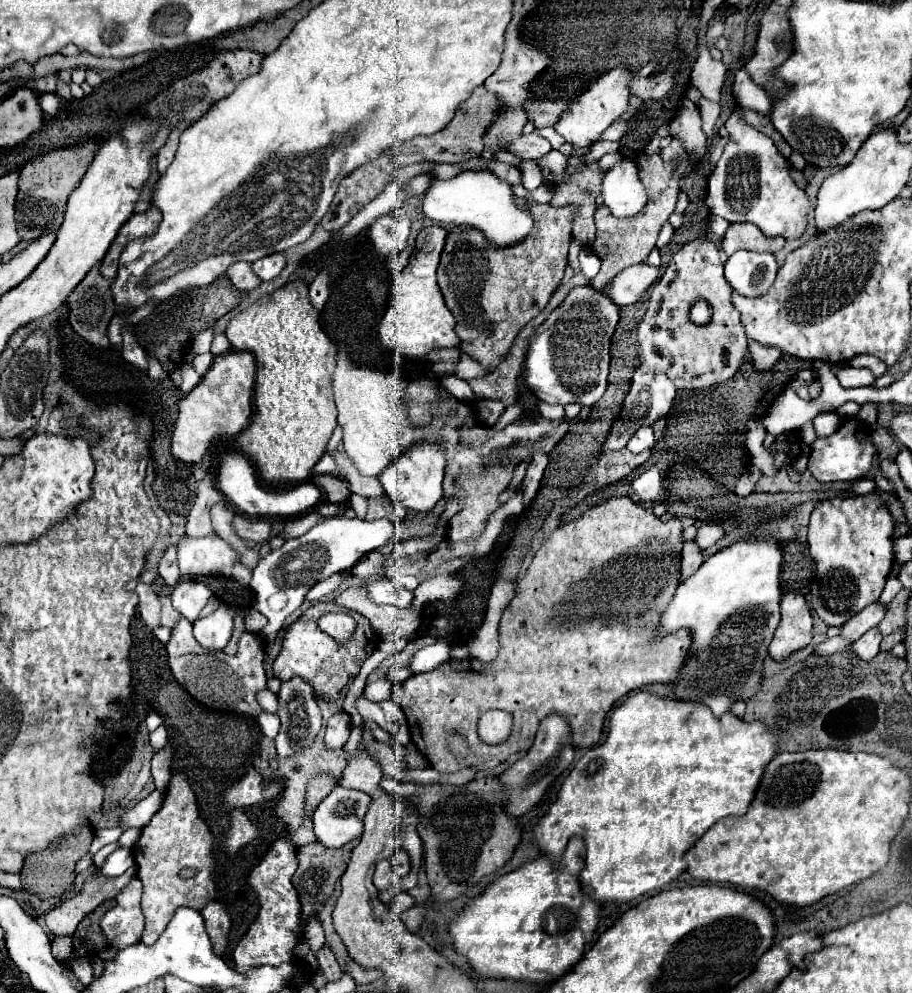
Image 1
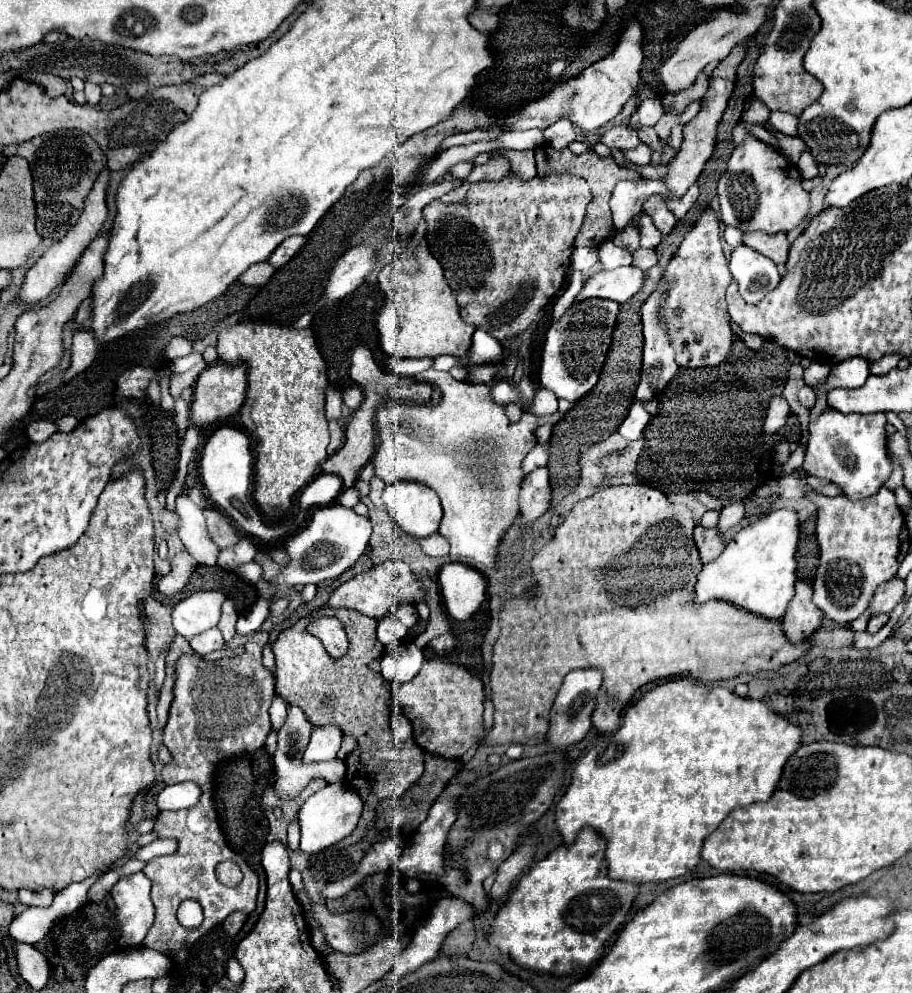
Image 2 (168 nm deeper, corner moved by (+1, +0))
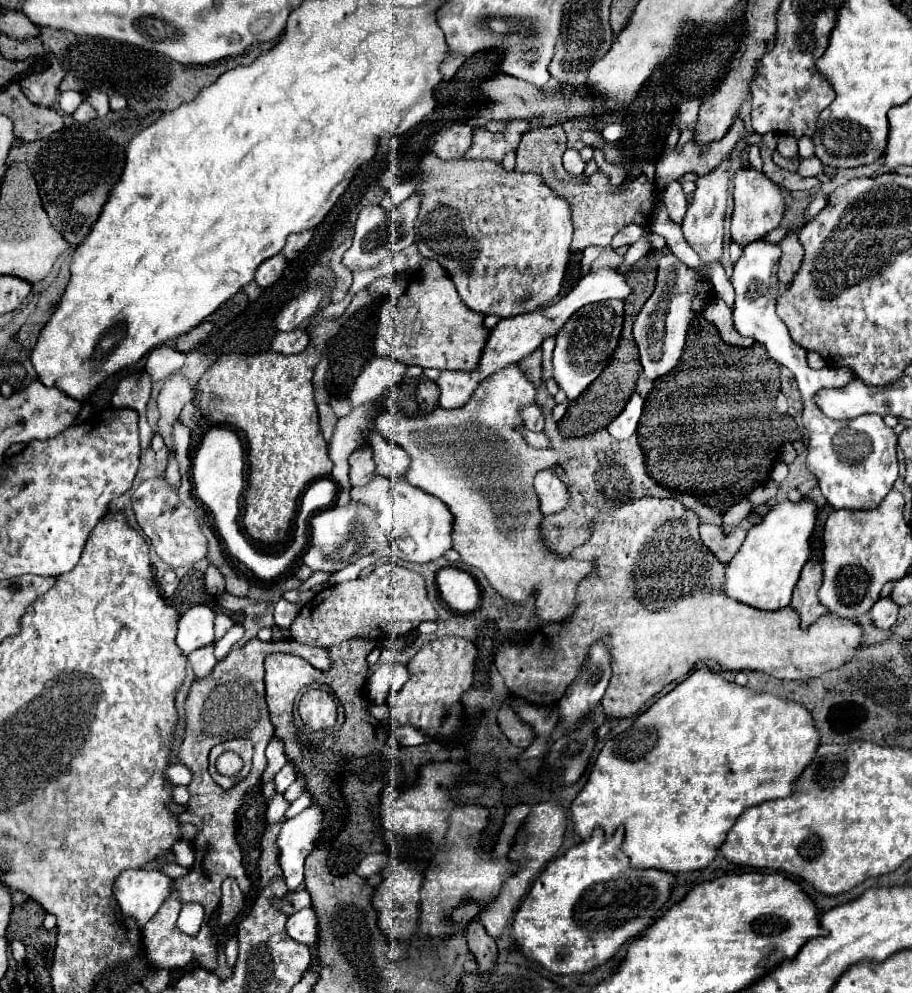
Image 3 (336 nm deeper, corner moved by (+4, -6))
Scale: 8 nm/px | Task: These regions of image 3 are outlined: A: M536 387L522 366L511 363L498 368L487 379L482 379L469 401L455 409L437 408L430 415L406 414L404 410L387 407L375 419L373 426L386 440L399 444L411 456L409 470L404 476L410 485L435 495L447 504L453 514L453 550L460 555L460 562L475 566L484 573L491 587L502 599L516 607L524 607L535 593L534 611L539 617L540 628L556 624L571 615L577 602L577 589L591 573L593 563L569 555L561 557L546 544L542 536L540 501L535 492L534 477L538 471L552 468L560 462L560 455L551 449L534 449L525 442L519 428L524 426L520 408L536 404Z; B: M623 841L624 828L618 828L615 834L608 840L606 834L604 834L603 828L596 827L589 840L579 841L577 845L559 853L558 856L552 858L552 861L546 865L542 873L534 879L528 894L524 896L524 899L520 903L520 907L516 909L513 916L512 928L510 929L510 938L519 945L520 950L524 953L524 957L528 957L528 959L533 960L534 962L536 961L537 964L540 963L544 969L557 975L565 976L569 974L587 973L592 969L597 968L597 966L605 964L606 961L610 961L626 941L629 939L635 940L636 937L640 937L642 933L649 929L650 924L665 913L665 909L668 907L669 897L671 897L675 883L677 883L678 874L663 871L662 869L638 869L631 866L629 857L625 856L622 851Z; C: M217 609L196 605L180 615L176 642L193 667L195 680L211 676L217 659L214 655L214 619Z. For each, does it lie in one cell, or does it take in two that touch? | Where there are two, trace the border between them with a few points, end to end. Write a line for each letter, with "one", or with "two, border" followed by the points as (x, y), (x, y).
A: one
B: one
C: two, border (213, 644), (211, 643), (200, 649), (192, 650), (185, 655)

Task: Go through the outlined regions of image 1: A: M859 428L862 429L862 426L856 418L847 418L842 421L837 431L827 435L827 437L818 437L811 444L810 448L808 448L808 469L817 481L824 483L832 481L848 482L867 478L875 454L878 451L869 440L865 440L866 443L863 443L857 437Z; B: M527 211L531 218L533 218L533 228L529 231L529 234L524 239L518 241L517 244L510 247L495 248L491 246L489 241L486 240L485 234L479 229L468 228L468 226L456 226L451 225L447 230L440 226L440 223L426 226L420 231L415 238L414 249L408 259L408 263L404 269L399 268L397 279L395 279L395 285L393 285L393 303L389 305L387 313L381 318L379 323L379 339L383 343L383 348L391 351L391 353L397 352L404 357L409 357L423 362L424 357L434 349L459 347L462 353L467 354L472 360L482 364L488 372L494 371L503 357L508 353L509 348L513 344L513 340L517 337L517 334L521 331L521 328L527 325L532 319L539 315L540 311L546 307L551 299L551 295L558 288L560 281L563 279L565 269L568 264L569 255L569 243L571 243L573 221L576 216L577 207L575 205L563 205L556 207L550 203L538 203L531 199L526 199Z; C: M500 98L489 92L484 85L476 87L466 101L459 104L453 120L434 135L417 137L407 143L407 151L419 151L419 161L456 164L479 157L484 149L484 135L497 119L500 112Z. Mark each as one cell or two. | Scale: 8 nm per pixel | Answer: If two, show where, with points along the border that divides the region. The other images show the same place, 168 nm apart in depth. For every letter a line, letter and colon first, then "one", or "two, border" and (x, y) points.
A: one
B: two, border (448, 230), (435, 275), (444, 303), (455, 319), (454, 331), (459, 346)
C: one

